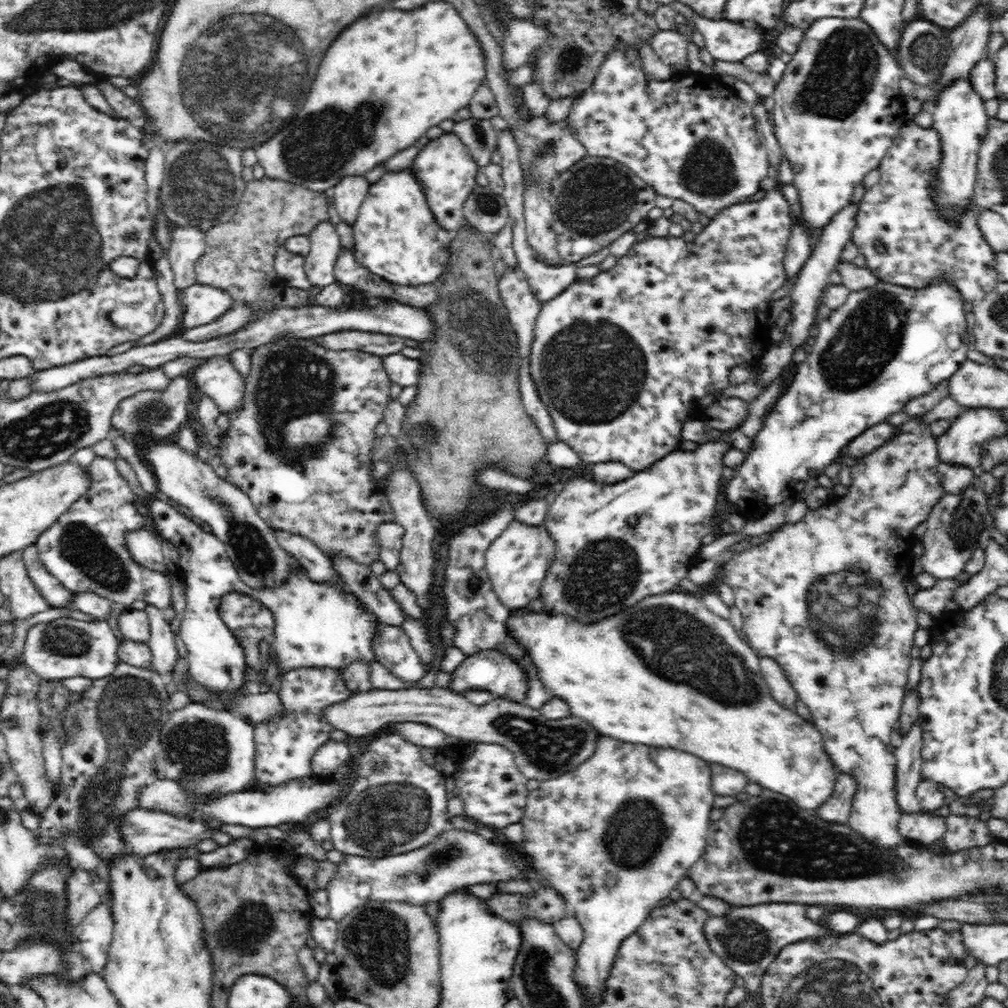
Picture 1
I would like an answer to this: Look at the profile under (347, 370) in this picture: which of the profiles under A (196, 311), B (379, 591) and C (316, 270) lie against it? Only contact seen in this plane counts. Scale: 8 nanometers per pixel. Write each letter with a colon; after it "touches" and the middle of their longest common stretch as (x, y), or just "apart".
A: apart
B: touches (350, 558)
C: apart

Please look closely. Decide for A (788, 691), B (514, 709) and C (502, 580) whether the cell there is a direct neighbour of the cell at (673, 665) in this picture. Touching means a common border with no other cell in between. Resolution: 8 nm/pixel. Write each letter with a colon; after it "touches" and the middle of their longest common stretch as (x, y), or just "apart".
A: touches (769, 689)
B: touches (586, 721)
C: touches (517, 608)

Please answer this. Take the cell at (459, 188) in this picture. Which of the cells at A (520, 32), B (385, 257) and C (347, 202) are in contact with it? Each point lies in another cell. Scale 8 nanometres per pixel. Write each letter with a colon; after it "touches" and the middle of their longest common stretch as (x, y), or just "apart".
A: apart
B: touches (427, 203)
C: apart

